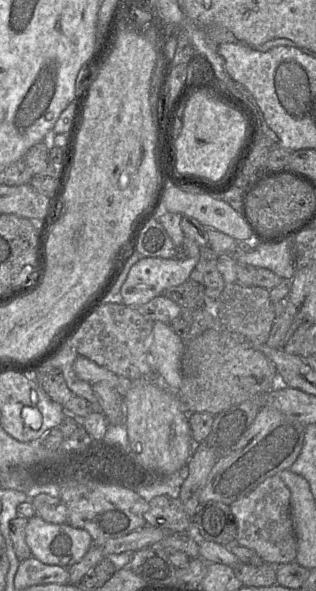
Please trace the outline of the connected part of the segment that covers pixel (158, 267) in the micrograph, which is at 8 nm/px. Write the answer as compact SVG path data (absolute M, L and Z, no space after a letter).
M146 257L136 262L121 287L121 303L126 306L145 304L174 286L188 281L199 258L183 261L170 258Z

